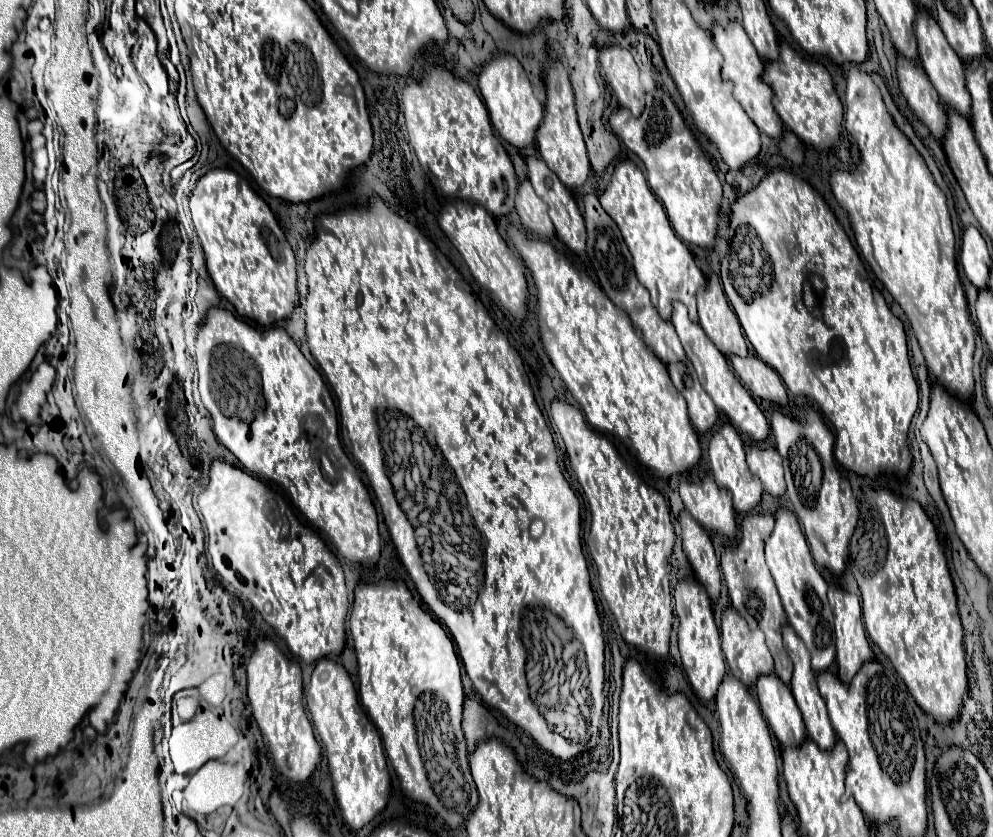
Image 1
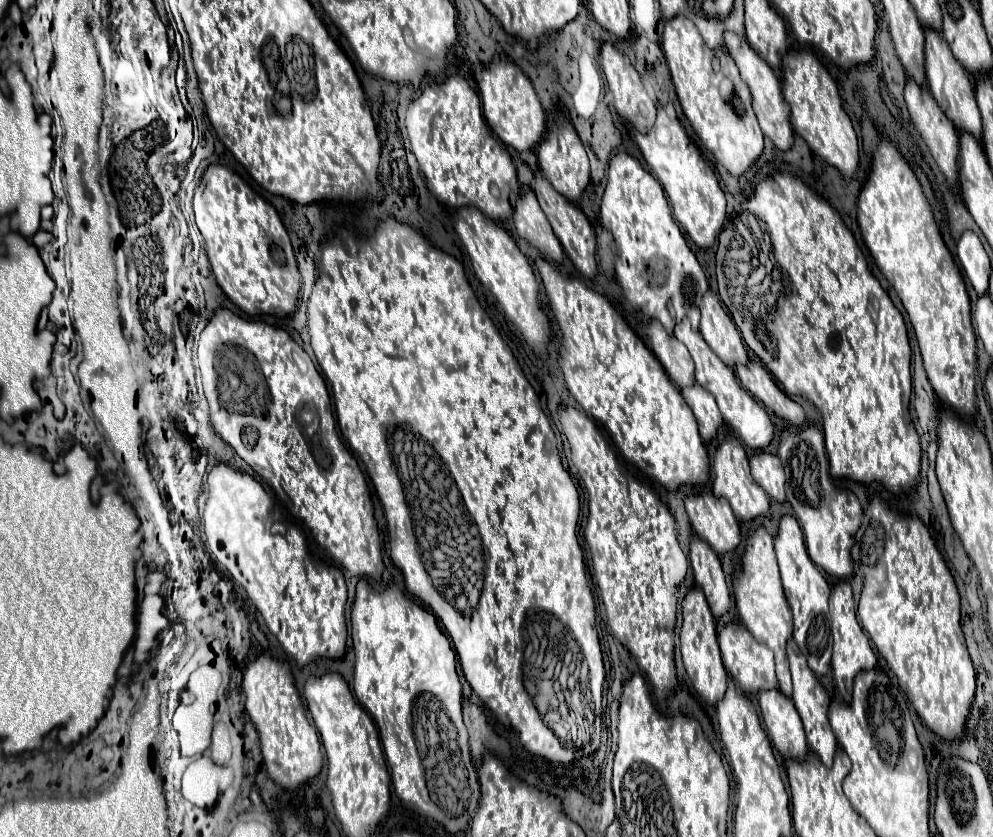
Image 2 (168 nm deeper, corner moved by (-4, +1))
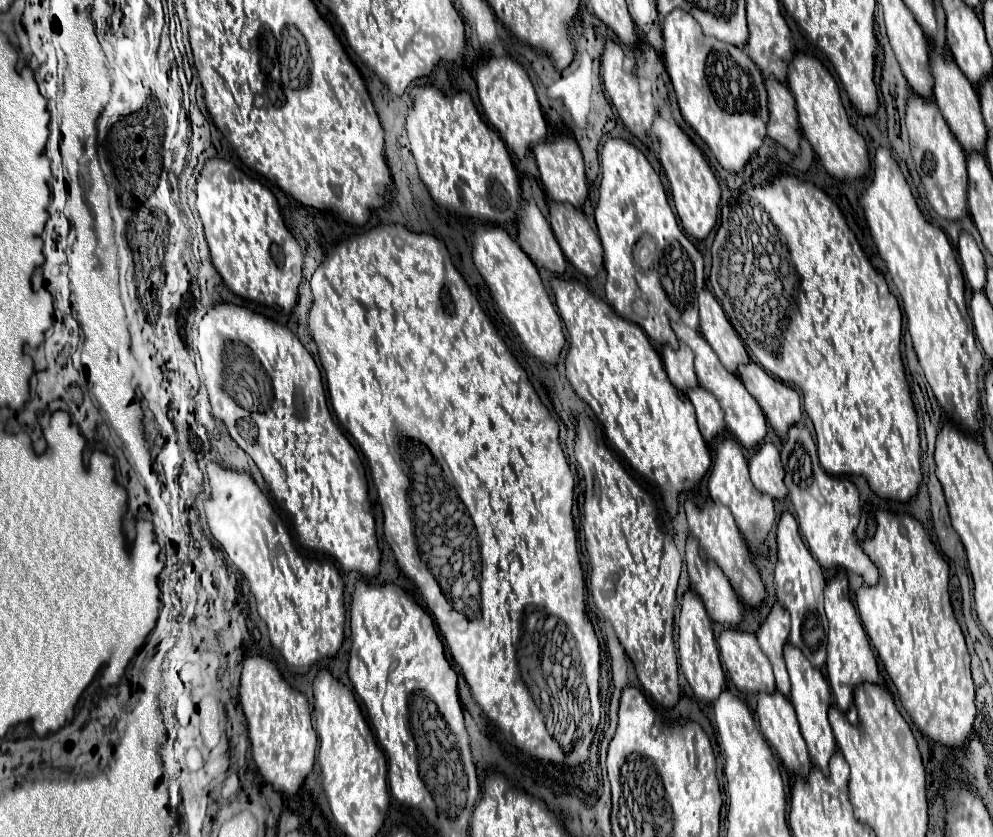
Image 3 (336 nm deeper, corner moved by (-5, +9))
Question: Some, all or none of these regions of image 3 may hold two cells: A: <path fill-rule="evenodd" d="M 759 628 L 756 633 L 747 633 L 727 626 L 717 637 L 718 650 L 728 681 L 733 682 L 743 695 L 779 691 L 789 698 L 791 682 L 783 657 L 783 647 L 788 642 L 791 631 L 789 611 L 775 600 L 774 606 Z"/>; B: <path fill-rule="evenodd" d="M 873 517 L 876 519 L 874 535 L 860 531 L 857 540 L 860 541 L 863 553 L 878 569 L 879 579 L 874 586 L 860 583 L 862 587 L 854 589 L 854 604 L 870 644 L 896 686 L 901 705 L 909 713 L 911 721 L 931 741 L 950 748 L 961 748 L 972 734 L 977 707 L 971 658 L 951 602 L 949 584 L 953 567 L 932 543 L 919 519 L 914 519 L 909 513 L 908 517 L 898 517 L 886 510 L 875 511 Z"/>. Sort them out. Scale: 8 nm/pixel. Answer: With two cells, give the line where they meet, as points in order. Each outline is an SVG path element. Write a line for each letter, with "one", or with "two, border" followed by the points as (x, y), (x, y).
A: two, border (755, 633), (761, 651), (771, 663), (777, 690)
B: one

